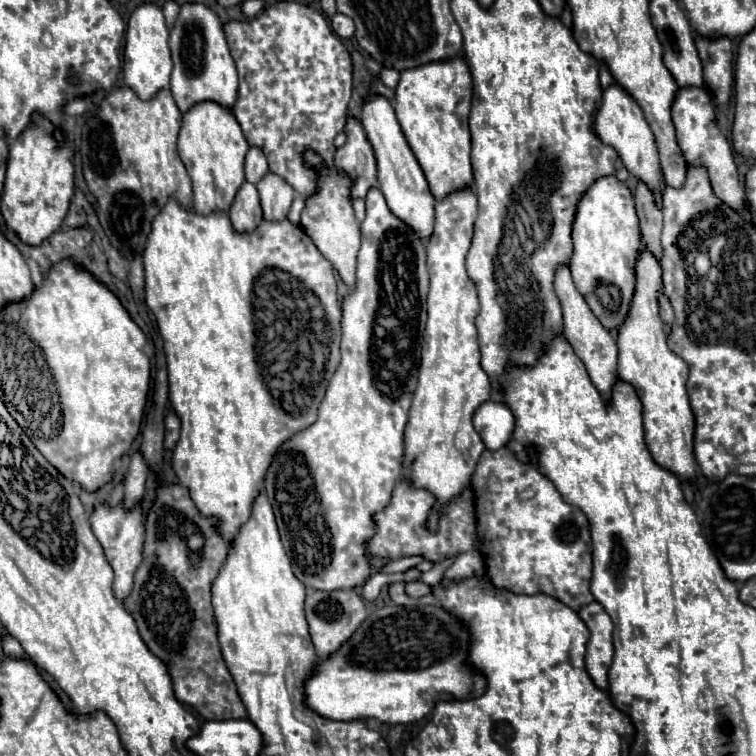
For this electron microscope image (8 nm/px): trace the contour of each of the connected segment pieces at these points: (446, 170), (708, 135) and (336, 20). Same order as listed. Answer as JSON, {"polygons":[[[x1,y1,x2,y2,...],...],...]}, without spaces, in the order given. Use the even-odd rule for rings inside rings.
{"polygons":[[[464,54,402,70,394,92,394,110,400,126,418,164,422,166,434,198,438,200,450,194,450,190,470,186,474,180,468,130,472,76]],[[696,86,680,88,672,104,672,122,676,126,678,146,686,158,686,164,698,162,698,166,704,166,708,170,708,178,714,188,714,194,730,208,744,208,744,186,740,184,738,178,732,146,716,124,716,112,710,102,710,94,706,94,704,88,696,88]],[[336,12,332,18,330,18,330,24,334,28,334,32,340,36,340,38,352,38,354,36,354,20,346,14,340,14]]]}

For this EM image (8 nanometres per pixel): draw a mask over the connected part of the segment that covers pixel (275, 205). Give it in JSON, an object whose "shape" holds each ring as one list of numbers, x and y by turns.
{"shape":[[266,172,266,176,256,184,264,218,286,218,296,190,278,174]]}

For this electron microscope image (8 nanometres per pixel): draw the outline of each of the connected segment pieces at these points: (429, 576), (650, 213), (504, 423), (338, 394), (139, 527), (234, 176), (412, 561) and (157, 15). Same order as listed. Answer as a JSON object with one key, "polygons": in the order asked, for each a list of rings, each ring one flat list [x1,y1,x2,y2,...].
{"polygons":[[[450,556,446,558,446,560,443,560,442,562,435,564,430,571,422,573,420,581,429,585,439,583,445,571,454,563,454,560,456,560,456,558,457,556]],[[638,182,634,190,634,200,636,200,636,214,640,218,640,232,644,236,648,250,654,252,656,256,662,256,662,248,660,248,662,210,654,200,652,190,644,182]],[[488,400,474,414,474,428,478,430,488,450,498,450,506,446,510,434,514,432,514,416,510,414,508,406,502,406,502,402]],[[370,188,366,194,366,218,360,224,360,232,362,232,362,244,360,244,360,252,358,252,358,268,356,268,356,284,354,288,344,296,342,300,342,342,340,342,340,364,326,388,324,400,320,402,318,408,318,418,312,426,296,432,292,438,288,438,274,454,272,464,266,472,266,480,264,480,264,488,266,494,270,498,270,504,274,508,276,514,276,522,278,522,278,530,280,530,280,538,284,544,284,550,292,562,292,570,296,574,296,578,300,582,304,582,306,588,314,588,314,590,340,590,340,588,356,588,362,586,368,576,370,576,370,560,366,558,364,552,364,542,372,538,374,534,374,520,372,514,378,510,384,510,390,502,392,490,398,482,398,478,404,472,404,428,408,422,408,410,412,404,412,396,416,390,416,378,418,378,418,368,420,368,420,346,422,346,422,334,424,334,424,326,426,326,426,294,428,294,428,270,426,270,426,244,422,242,422,238,408,226,404,224,400,218,396,218,386,200,384,194,380,192,380,188]],[[124,500,110,508,108,504,98,504,94,508,94,512,90,514,90,524,92,524,92,532,98,538,98,542,104,548,104,554,114,570,114,596,122,602,134,586,134,572,142,562,142,546,144,546,144,512,142,512,142,504,136,502,132,510,124,508]],[[204,100,190,106,184,114,180,136,178,136,178,154,192,178,194,200,192,208,198,214,206,214,206,210,226,210,242,186,244,178,244,156,248,150,248,142,242,134,242,128,234,116,234,112,218,102]],[[408,556,408,558,398,558,398,560,392,560,392,562,384,564,380,572,386,572,386,574,392,574,392,572,404,572,404,570,408,570,408,568,416,566,416,564,418,564,418,562,422,562,422,560,424,560,422,556]],[[152,2,140,4,128,18,124,44,124,82,132,90,136,90,136,94,142,94,142,98,150,98,150,94,156,94,158,90,170,86,170,74,172,56,168,48,168,28,164,22,162,8]]]}

